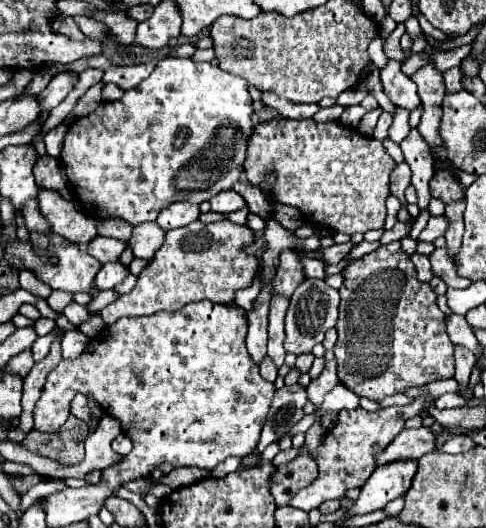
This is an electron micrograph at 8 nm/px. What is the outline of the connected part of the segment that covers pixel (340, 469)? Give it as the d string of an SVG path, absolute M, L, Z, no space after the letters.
M422 393L414 399L414 403L404 405L404 407L394 405L394 407L378 409L374 413L366 411L362 407L342 409L338 413L336 425L326 431L322 443L316 449L314 461L320 471L318 479L312 485L308 485L306 489L302 489L298 495L294 495L290 505L298 507L302 511L310 511L310 509L316 509L320 503L326 503L332 499L344 499L348 489L362 487L366 483L366 479L372 475L372 471L376 469L374 455L378 455L378 451L382 451L382 447L388 447L388 443L394 441L394 437L404 429L404 423L410 417L420 415L432 403L434 403L434 399L426 393Z

